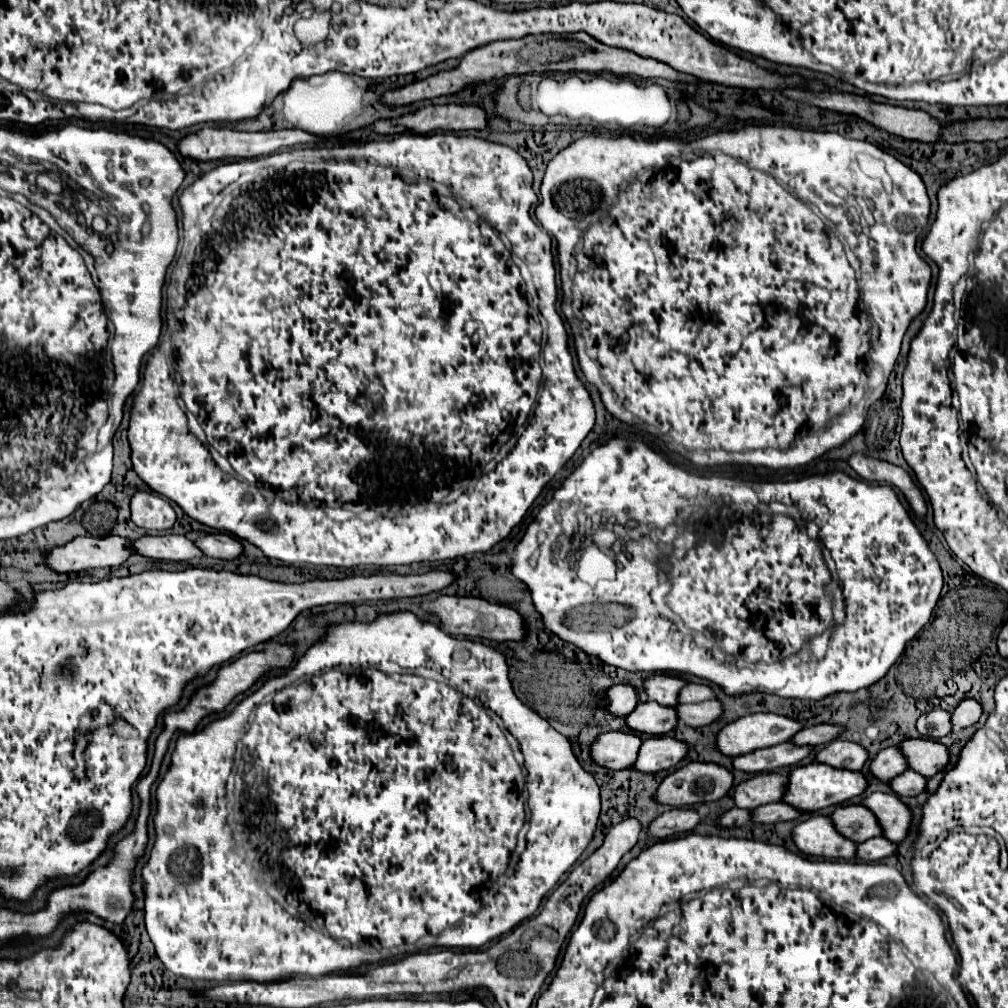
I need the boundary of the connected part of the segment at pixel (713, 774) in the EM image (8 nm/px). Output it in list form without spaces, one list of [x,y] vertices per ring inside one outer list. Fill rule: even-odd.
[[[690,762],[668,774],[656,794],[656,804],[686,808],[692,804],[714,802],[732,788],[732,772],[718,764]]]

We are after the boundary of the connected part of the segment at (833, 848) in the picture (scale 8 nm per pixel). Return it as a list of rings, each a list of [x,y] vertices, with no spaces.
[[[812,816],[792,830],[792,842],[808,856],[824,860],[852,860],[856,844],[840,836],[828,816]]]

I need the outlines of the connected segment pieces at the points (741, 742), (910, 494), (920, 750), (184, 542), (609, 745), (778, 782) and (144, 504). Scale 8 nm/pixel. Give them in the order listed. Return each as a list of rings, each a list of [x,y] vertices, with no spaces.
[[[750,714],[728,722],[716,736],[716,748],[724,756],[736,758],[758,748],[788,742],[798,730],[800,722],[778,714]]]
[[[852,454],[848,464],[854,468],[854,472],[868,480],[868,482],[878,482],[878,484],[894,484],[900,488],[900,492],[906,496],[908,504],[912,506],[912,510],[916,512],[916,516],[924,516],[926,514],[926,504],[924,504],[924,496],[920,492],[920,488],[914,484],[914,480],[910,478],[910,474],[900,468],[894,466],[886,460],[880,458],[870,458],[864,454]]]
[[[914,738],[904,740],[898,744],[902,756],[906,756],[908,768],[920,772],[924,778],[932,778],[934,774],[942,772],[948,764],[948,750],[944,744],[928,740],[928,738]]]
[[[164,534],[164,536],[142,536],[134,542],[130,542],[130,548],[152,560],[170,560],[170,562],[186,562],[186,560],[198,560],[202,558],[202,552],[194,546],[192,540],[186,536],[176,534]]]
[[[606,732],[600,734],[590,746],[590,758],[608,770],[624,770],[638,758],[638,748],[642,740],[628,732]]]
[[[778,772],[756,774],[754,778],[738,784],[734,788],[734,804],[736,808],[752,810],[762,804],[770,804],[782,798],[786,786],[786,776]]]
[[[136,492],[130,502],[130,512],[132,522],[144,530],[170,530],[176,522],[172,506],[152,492]]]

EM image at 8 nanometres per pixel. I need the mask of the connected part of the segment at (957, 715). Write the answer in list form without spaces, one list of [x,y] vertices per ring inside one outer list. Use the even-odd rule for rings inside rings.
[[[962,700],[950,714],[950,724],[952,730],[960,730],[960,728],[968,728],[972,724],[978,722],[982,714],[982,706],[974,700]]]

